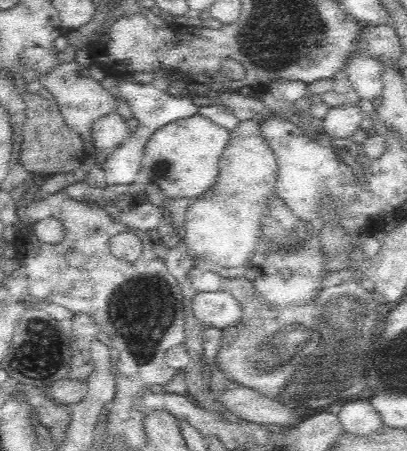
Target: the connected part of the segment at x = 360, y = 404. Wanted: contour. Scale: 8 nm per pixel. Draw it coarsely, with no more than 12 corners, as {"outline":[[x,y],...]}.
{"outline":[[348,401],[338,413],[344,431],[372,435],[384,425],[368,401]]}

